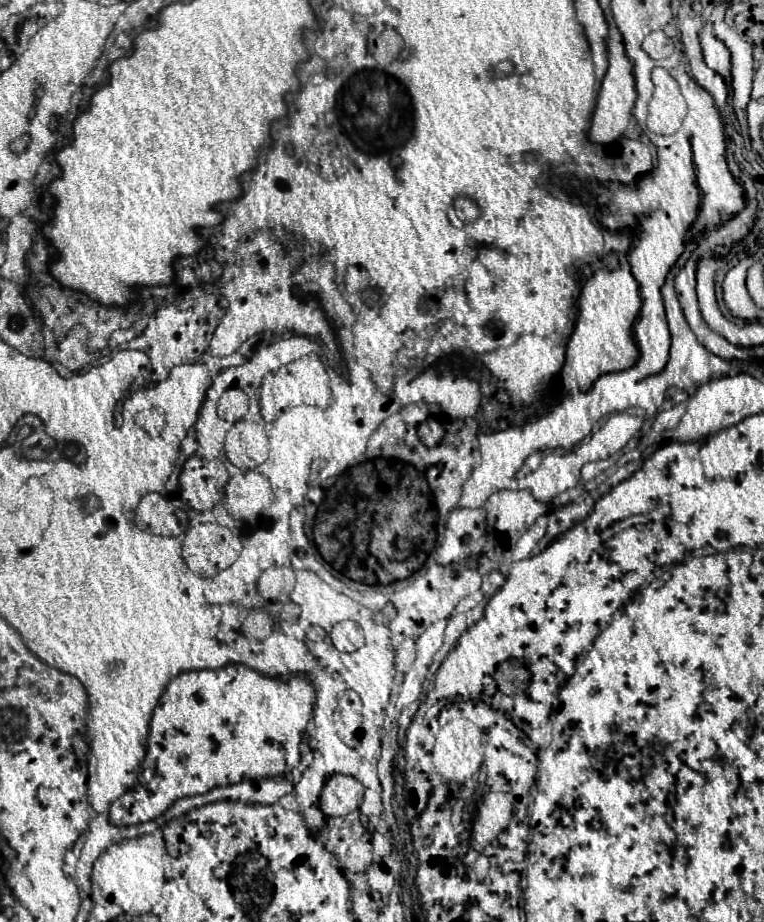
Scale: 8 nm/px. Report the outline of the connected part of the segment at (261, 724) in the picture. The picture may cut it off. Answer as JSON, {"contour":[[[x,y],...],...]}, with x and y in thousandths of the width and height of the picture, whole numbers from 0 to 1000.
{"contour":[[[295,721],[289,726],[242,728],[224,736],[195,784],[192,819],[185,828],[179,849],[156,867],[145,871],[143,890],[148,895],[177,895],[198,890],[216,882],[216,877],[247,862],[271,860],[279,854],[313,849],[318,845],[376,841],[391,825],[394,795],[410,778],[412,745],[399,732],[376,734],[373,743],[363,743],[363,734],[342,732],[318,721]]]}

